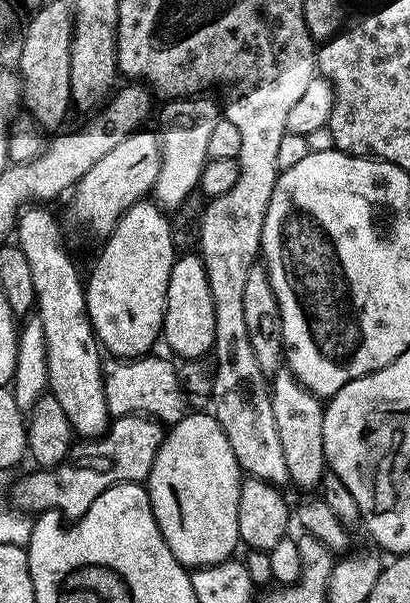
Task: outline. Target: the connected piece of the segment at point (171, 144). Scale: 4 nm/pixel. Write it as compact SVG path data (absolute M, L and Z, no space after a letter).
M211 95L177 97L164 105L167 106L159 113L158 126L161 171L157 171L153 197L164 210L172 211L198 190L201 171L205 171L209 160L209 138L220 119L221 105Z

